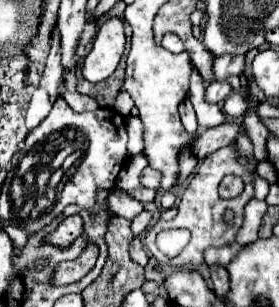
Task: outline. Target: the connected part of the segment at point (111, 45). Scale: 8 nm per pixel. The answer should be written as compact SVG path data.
M108 18L96 38L90 54L84 60L82 74L88 82L100 82L106 80L118 66L120 56L124 52L124 20L122 18Z

